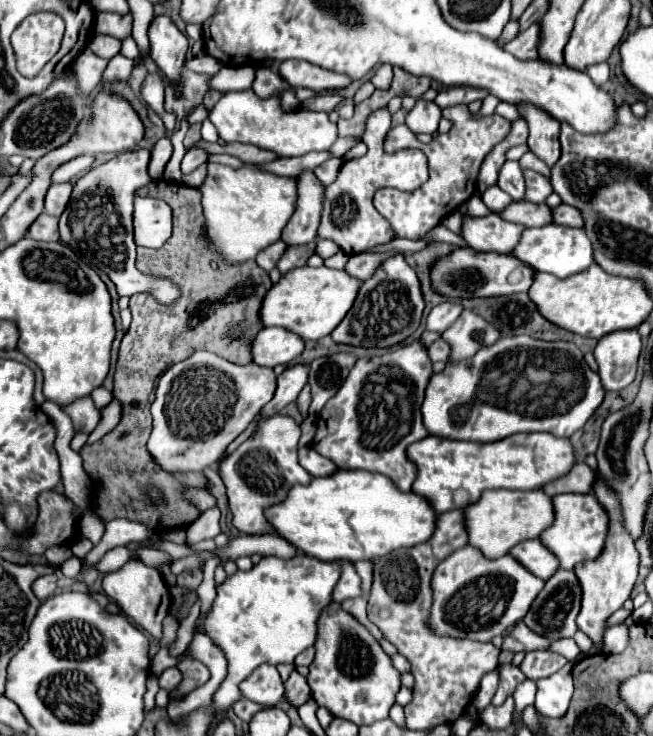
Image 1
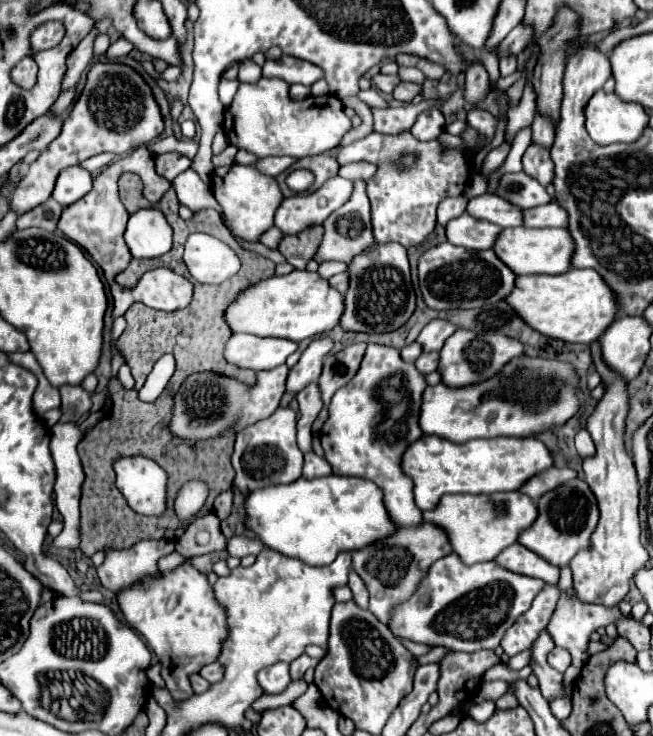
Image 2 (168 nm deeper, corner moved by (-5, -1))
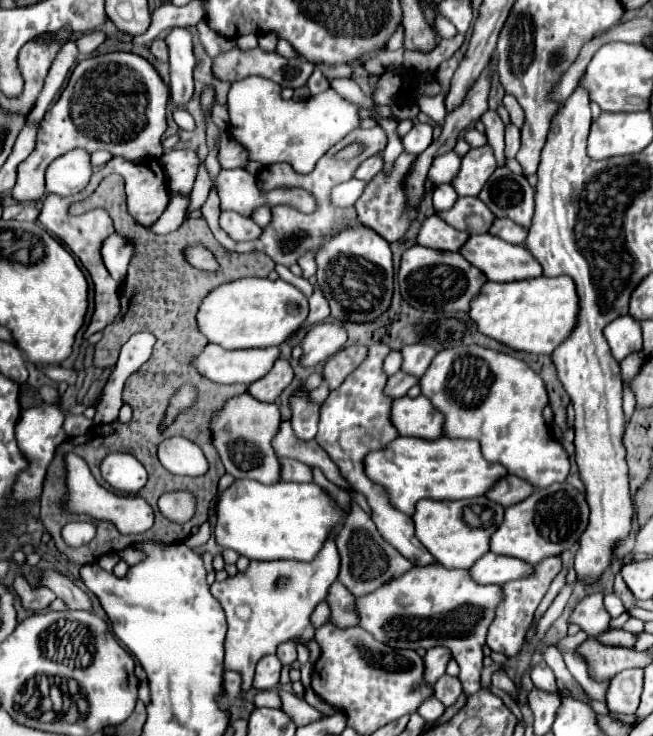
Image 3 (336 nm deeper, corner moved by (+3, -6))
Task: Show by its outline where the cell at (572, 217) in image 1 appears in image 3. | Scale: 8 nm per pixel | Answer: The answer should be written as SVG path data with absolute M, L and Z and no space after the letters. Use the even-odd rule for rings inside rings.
M495 219L493 227L491 227L491 235L497 235L497 237L505 239L507 243L517 243L517 245L525 243L527 233L529 233L529 229L513 223L511 219Z

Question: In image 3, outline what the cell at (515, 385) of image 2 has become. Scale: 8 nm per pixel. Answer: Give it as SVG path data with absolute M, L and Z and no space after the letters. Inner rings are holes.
M419 395L415 399L411 397L399 397L393 401L393 409L391 409L391 421L395 423L399 435L407 435L407 437L421 437L421 439L439 439L443 435L443 413L437 411L433 407L433 403L425 397Z

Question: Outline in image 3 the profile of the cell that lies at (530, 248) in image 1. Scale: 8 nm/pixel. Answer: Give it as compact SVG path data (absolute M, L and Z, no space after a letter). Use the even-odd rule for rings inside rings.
M491 233L471 235L469 241L461 247L461 253L467 261L471 261L471 265L479 267L489 281L521 281L521 279L533 279L543 275L543 267L539 265L539 261L533 257L533 253L527 247L507 243Z

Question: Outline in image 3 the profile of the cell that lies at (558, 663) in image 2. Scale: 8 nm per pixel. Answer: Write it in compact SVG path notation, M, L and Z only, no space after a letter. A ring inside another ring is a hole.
M537 663L533 669L531 669L531 681L535 683L535 687L539 689L545 689L545 691L557 691L557 685L555 685L555 675L551 671L551 667L547 663Z

